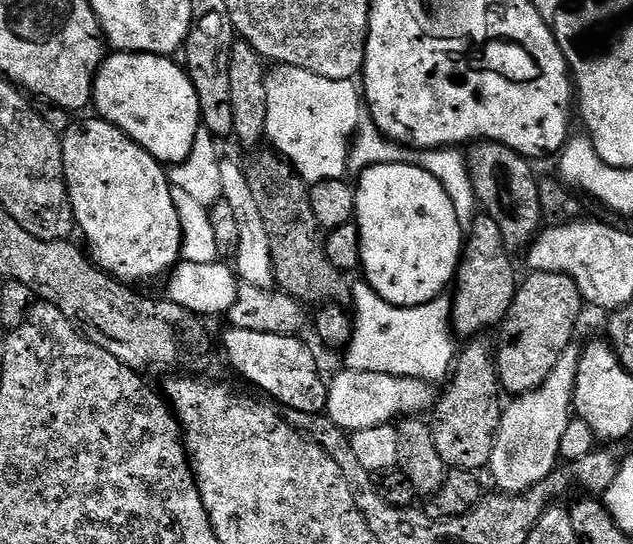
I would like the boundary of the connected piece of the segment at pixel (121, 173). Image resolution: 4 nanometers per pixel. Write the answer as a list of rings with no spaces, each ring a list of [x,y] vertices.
[[[94,120],[72,124],[61,137],[67,194],[78,232],[87,240],[86,252],[117,281],[162,278],[181,260],[181,219],[173,207],[168,170],[117,126]]]

